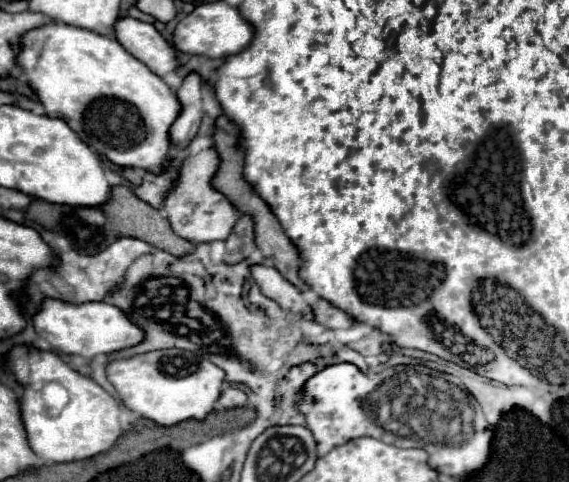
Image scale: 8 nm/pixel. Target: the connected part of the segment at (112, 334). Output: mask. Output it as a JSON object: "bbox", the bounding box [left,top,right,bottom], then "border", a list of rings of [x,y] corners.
{"bbox":[34,300,142,360],"border":[[[46,300],[42,312],[34,316],[34,328],[52,350],[62,354],[76,354],[88,360],[96,354],[112,354],[142,342],[142,328],[138,328],[138,324],[130,324],[130,320],[122,316],[120,308],[114,308],[106,302],[88,302],[76,306],[62,300]]]}

